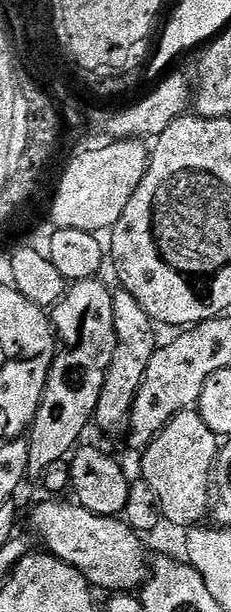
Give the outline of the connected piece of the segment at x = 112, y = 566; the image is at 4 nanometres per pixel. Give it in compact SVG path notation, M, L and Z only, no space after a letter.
M46 500L34 510L30 522L36 533L42 537L47 551L61 562L67 562L81 572L91 587L99 591L134 592L145 583L148 577L148 558L142 547L143 539L121 517L105 518L88 512L88 508L73 501Z

